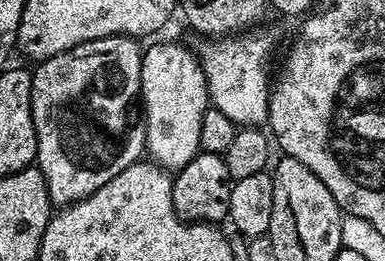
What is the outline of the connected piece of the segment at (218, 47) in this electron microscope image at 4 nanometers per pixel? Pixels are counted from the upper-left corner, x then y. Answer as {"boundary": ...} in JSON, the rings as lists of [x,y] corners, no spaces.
{"boundary":[[[247,31],[242,35],[228,35],[226,37],[220,37],[207,43],[207,46],[203,50],[198,50],[197,56],[199,58],[199,64],[203,67],[203,74],[207,80],[207,96],[210,104],[217,111],[224,112],[225,115],[229,115],[229,119],[233,119],[233,123],[237,127],[259,127],[266,122],[267,119],[267,101],[271,98],[271,89],[269,86],[273,81],[273,69],[271,73],[271,41],[267,37],[262,37],[261,34],[255,33],[259,31]]]}

